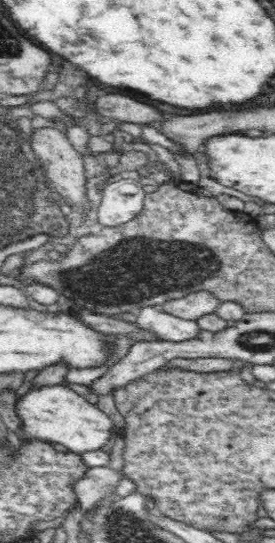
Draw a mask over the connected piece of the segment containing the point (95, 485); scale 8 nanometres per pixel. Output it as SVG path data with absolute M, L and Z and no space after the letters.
M108 465L89 468L84 477L74 482L74 492L80 506L91 507L110 496L120 484L122 475L120 470L108 468Z

